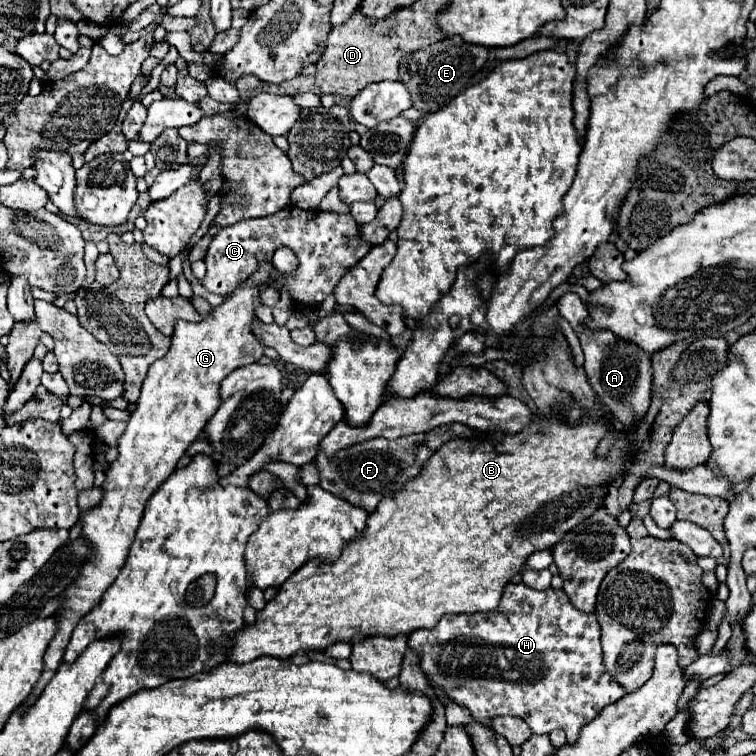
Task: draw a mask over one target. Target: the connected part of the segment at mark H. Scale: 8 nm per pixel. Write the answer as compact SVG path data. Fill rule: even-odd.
M509 583L495 611L475 615L445 615L433 629L417 629L409 635L409 647L421 655L421 667L429 681L439 685L455 703L465 705L475 721L489 723L497 715L517 715L533 733L549 733L563 729L567 741L573 743L589 721L603 707L625 695L625 689L605 673L601 661L601 627L595 613L573 609L563 589L535 591L525 583Z

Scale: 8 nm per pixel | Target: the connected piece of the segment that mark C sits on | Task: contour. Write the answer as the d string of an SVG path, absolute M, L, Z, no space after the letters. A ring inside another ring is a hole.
M291 205L269 217L243 219L231 227L221 229L213 237L203 259L207 265L207 273L199 283L209 293L229 295L255 273L255 265L259 265L261 261L269 261L271 251L279 247L289 247L299 261L297 269L291 275L283 277L283 287L289 291L295 303L303 305L319 305L329 293L333 293L343 273L369 251L369 243L361 241L357 223L351 215L303 211Z

